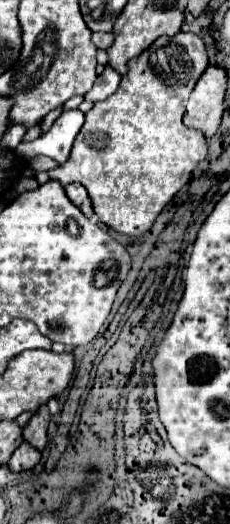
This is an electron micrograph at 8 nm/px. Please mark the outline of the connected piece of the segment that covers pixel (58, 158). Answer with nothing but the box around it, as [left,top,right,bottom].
[16,110,85,166]

